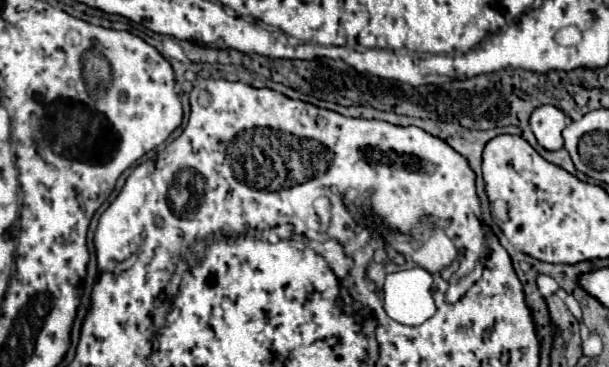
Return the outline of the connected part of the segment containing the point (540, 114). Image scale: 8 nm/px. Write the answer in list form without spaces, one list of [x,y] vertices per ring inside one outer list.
[[[540,105],[530,117],[530,127],[544,149],[556,151],[564,143],[562,129],[566,127],[566,115],[554,105]]]

